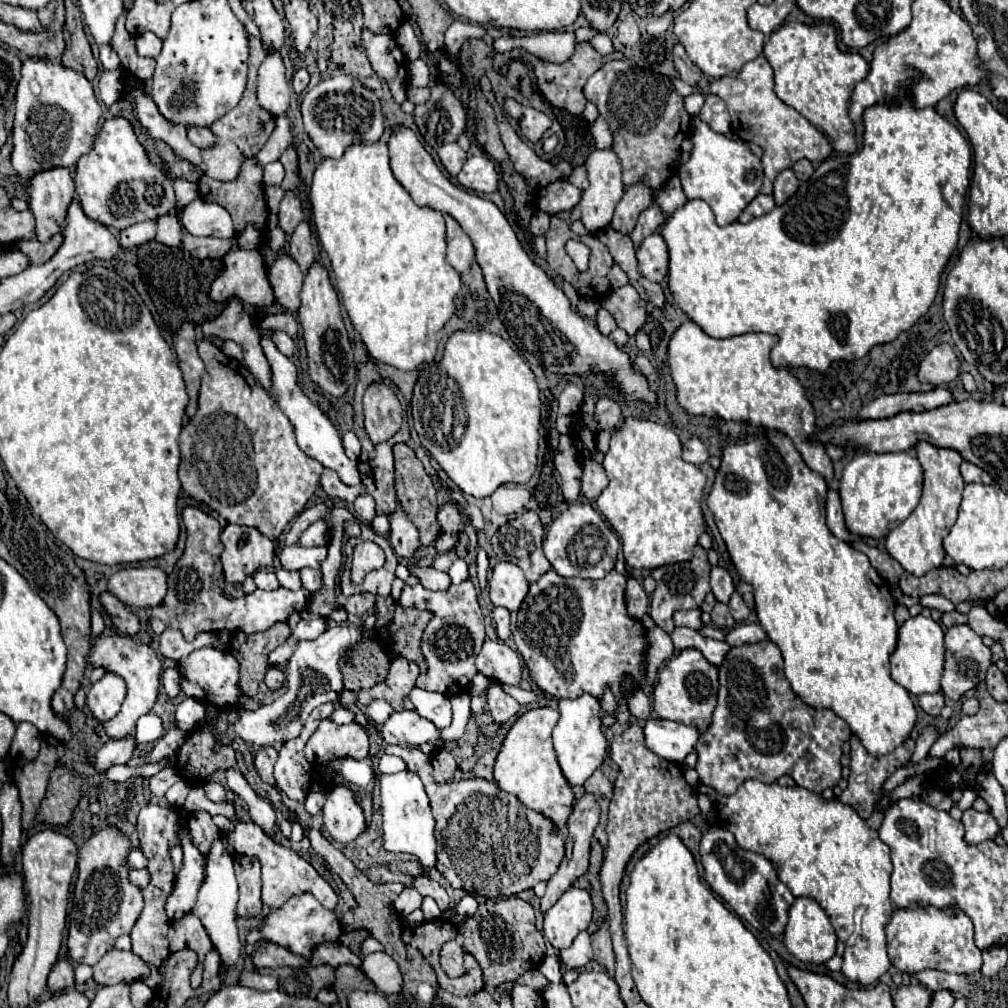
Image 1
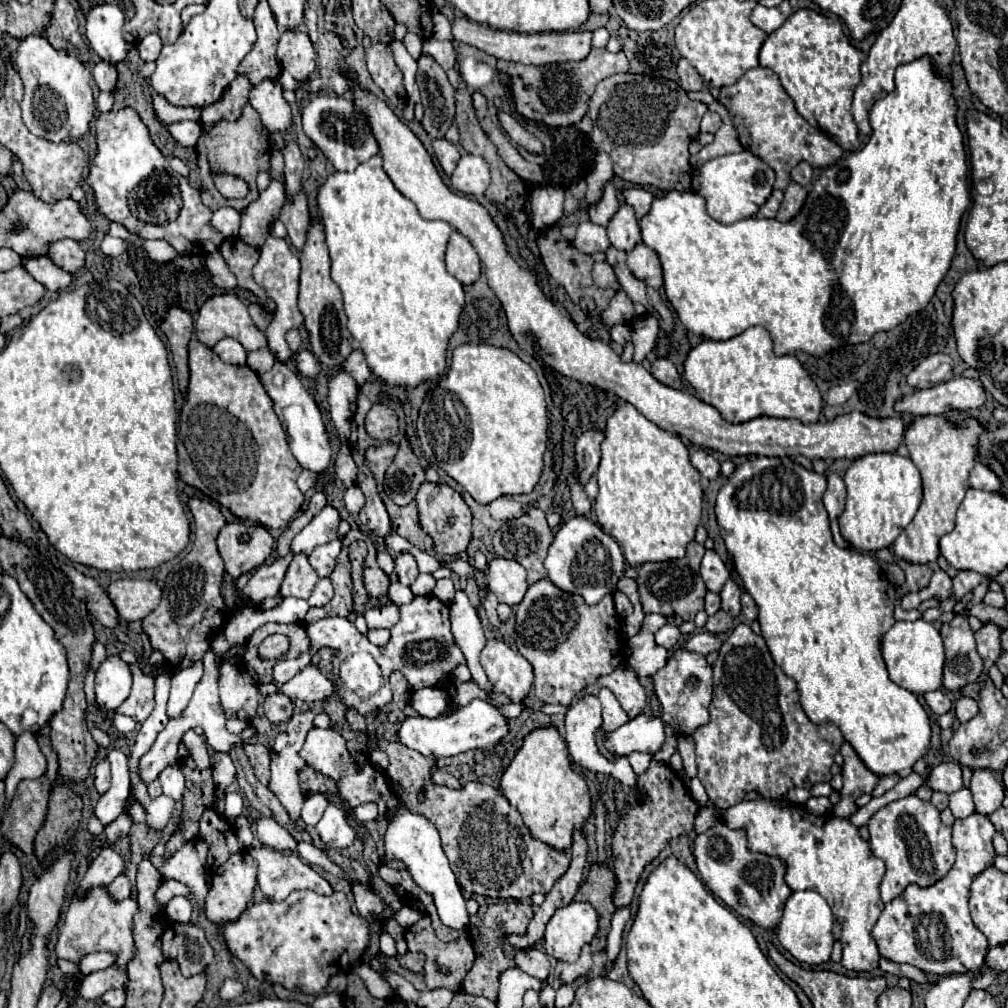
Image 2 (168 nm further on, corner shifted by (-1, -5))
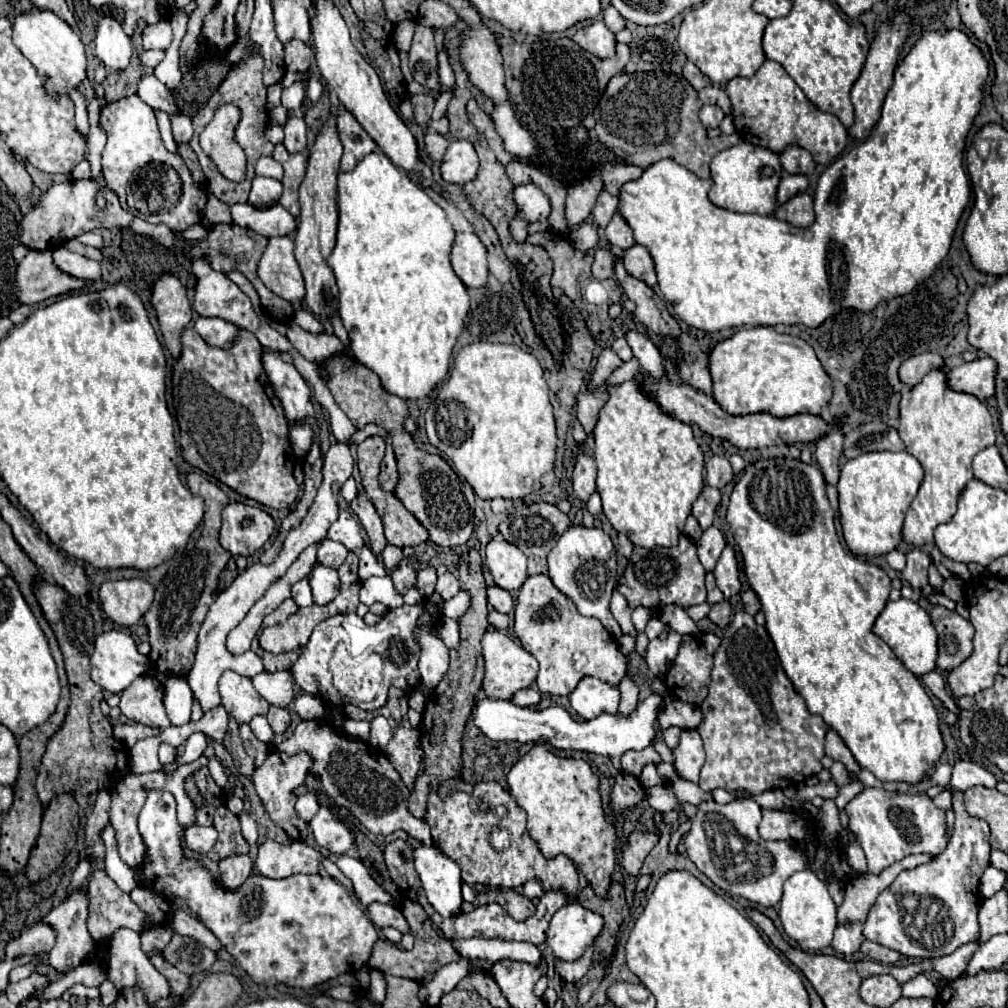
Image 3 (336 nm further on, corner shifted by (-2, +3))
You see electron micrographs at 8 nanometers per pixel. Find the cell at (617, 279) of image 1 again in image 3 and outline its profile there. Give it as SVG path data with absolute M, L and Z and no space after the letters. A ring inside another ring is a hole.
M596 248L594 250L594 264L592 264L592 274L598 280L614 278L614 256L608 248Z

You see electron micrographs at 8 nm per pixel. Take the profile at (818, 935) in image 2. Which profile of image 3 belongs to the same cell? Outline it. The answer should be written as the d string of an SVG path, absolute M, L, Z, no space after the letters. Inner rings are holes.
M810 868L792 874L784 882L784 896L780 900L780 920L784 926L784 932L800 944L802 950L822 950L830 946L832 942L832 932L838 924L836 920L836 904L828 894L826 882L822 882Z

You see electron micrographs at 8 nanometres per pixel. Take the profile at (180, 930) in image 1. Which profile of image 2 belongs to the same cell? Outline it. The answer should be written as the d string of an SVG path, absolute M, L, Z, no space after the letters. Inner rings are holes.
M195 922L171 924L163 934L163 954L181 964L181 972L183 972L185 978L191 978L191 976L203 972L213 962L213 948L207 942L205 930Z

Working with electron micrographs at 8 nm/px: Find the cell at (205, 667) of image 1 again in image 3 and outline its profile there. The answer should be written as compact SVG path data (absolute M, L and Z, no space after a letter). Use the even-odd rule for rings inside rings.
M226 670L218 682L218 690L222 706L238 720L238 724L250 722L258 714L268 714L270 704L254 690L252 680L246 676Z

